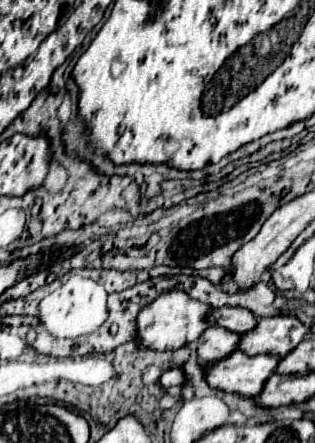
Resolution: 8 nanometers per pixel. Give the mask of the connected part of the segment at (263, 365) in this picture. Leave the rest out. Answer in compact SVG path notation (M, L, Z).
M236 351L232 353L232 357L224 357L224 361L216 361L216 365L206 367L206 383L218 391L256 397L264 381L276 371L276 365L276 357L248 357L242 351Z

